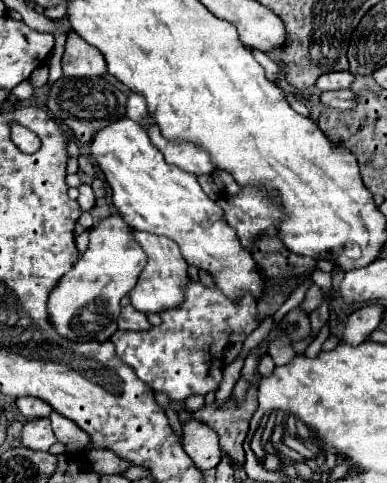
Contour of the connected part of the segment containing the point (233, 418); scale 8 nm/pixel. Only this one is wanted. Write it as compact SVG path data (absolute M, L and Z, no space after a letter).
M250 385L246 397L242 401L234 401L228 397L224 403L210 405L236 405L236 407L200 407L194 411L194 419L204 421L220 435L222 451L232 457L238 465L244 463L244 437L248 435L250 417L256 411L256 385Z

